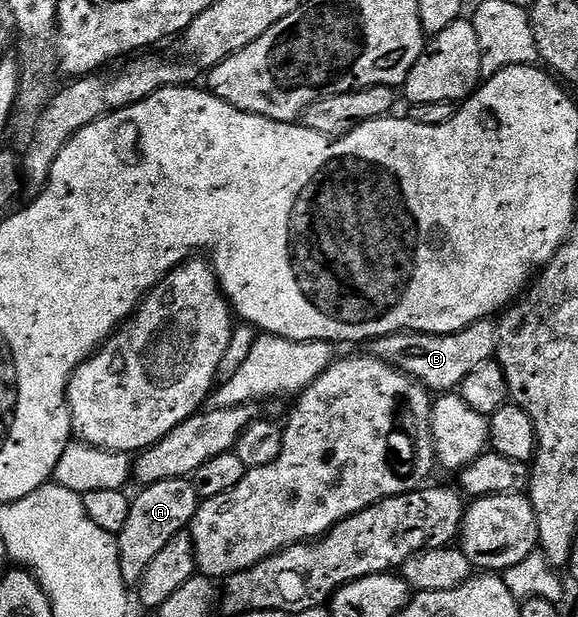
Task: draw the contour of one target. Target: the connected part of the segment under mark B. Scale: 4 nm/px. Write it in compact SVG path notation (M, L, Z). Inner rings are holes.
M483 320L451 334L417 334L405 330L373 339L368 350L381 362L396 367L401 374L407 374L431 392L454 392L461 387L464 376L497 355L498 328L493 321Z

